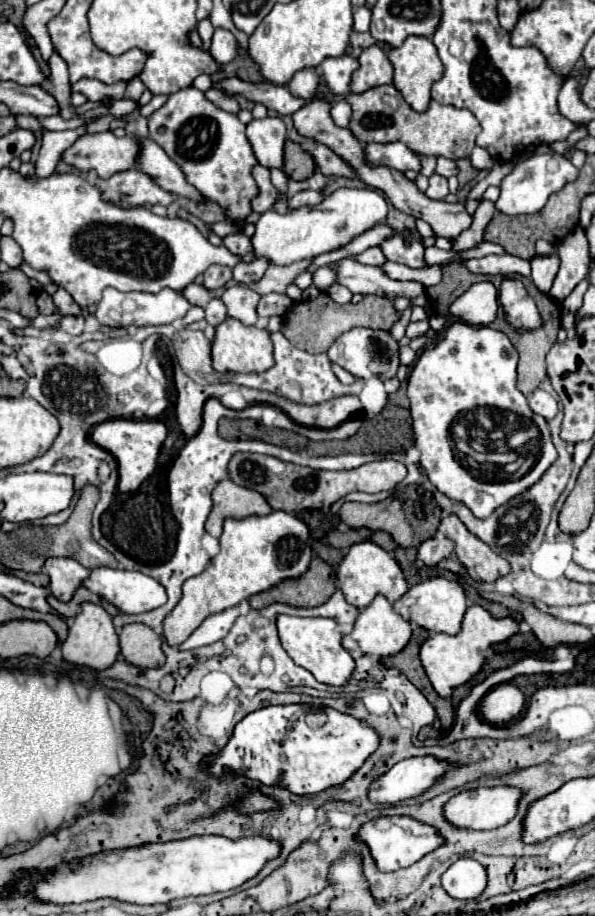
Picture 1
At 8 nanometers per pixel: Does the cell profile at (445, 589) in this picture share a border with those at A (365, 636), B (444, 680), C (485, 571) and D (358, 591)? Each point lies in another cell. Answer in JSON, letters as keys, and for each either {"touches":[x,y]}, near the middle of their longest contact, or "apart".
{"A":{"touches":[401,614]},"B":{"touches":[458,631]},"C":"apart","D":{"touches":[402,595]}}

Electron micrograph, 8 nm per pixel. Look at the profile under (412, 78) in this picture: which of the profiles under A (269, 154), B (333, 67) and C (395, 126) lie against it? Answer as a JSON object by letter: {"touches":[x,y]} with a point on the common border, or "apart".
{"A":"apart","B":"apart","C":{"touches":[408,103]}}

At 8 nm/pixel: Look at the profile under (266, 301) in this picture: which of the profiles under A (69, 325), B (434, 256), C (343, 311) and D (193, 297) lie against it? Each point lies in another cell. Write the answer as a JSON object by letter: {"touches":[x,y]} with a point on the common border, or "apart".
{"A":"apart","B":"apart","C":{"touches":[288,309]},"D":"apart"}

